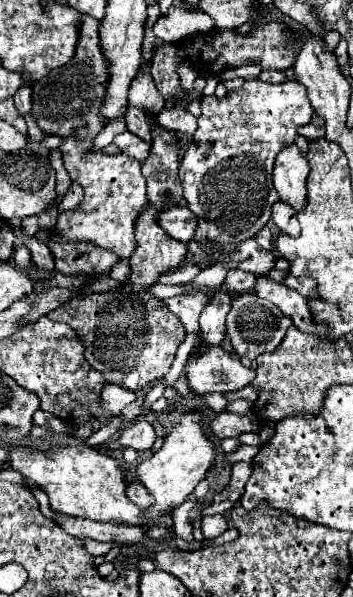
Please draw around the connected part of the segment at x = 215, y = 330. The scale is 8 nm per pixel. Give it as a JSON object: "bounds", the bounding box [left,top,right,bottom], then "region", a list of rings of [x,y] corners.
{"bounds":[199,292,231,344],"region":[[[215,292],[209,296],[209,302],[205,304],[199,318],[199,326],[207,344],[221,344],[225,336],[225,316],[229,308],[231,308],[231,294]]]}

